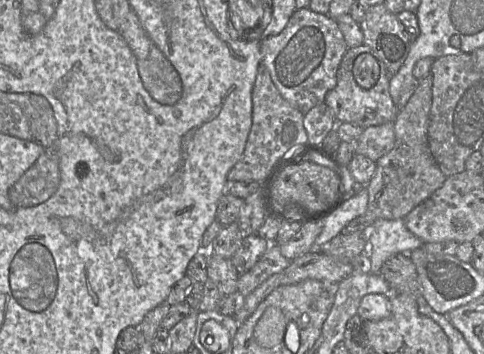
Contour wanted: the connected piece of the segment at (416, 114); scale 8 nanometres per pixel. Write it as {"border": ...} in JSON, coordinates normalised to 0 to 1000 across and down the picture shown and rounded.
{"border":[[[893,209],[864,226],[864,240],[841,294],[814,342],[816,404],[812,418],[777,458],[777,480],[756,520],[760,579],[754,602],[725,621],[705,653],[717,664],[760,653],[783,619],[833,619],[862,579],[909,531],[921,497],[899,458],[884,410],[886,322],[893,297]]]}

